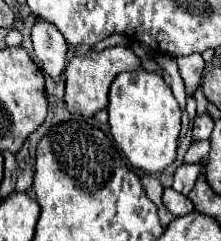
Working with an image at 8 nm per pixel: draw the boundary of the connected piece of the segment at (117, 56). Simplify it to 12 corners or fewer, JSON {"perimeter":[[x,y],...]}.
{"perimeter":[[127,47],[75,55],[65,67],[69,113],[107,107],[113,79],[139,69]]}

